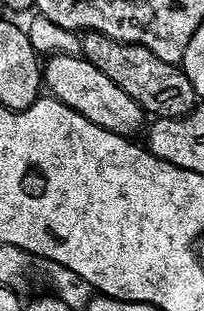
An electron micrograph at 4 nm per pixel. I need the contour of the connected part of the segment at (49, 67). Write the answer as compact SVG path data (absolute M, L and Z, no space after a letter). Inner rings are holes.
M62 52L50 61L45 61L44 88L54 99L84 114L88 122L96 122L96 126L104 130L112 130L127 138L133 137L133 132L143 131L144 113L140 105L128 94L124 94L124 90L120 90L120 86L116 86L116 82L112 82L108 74L96 70L96 66L92 66L92 62L88 62L81 54L69 56L68 53Z

